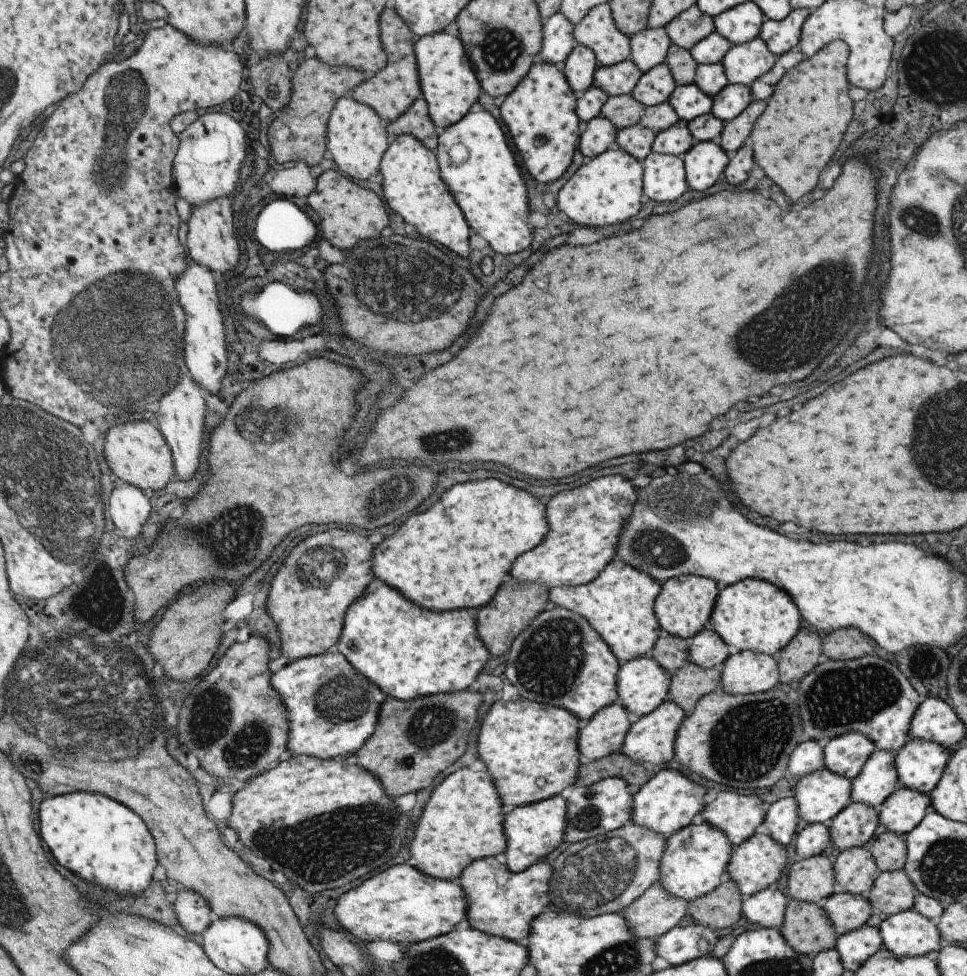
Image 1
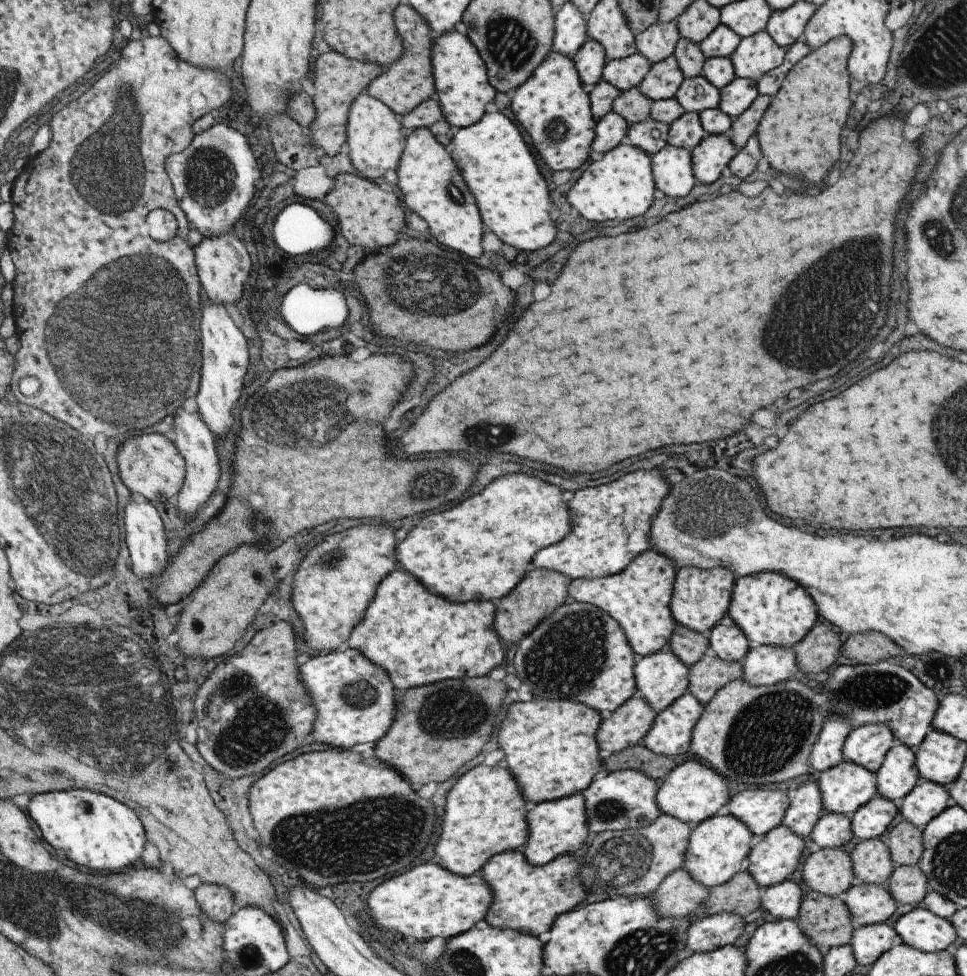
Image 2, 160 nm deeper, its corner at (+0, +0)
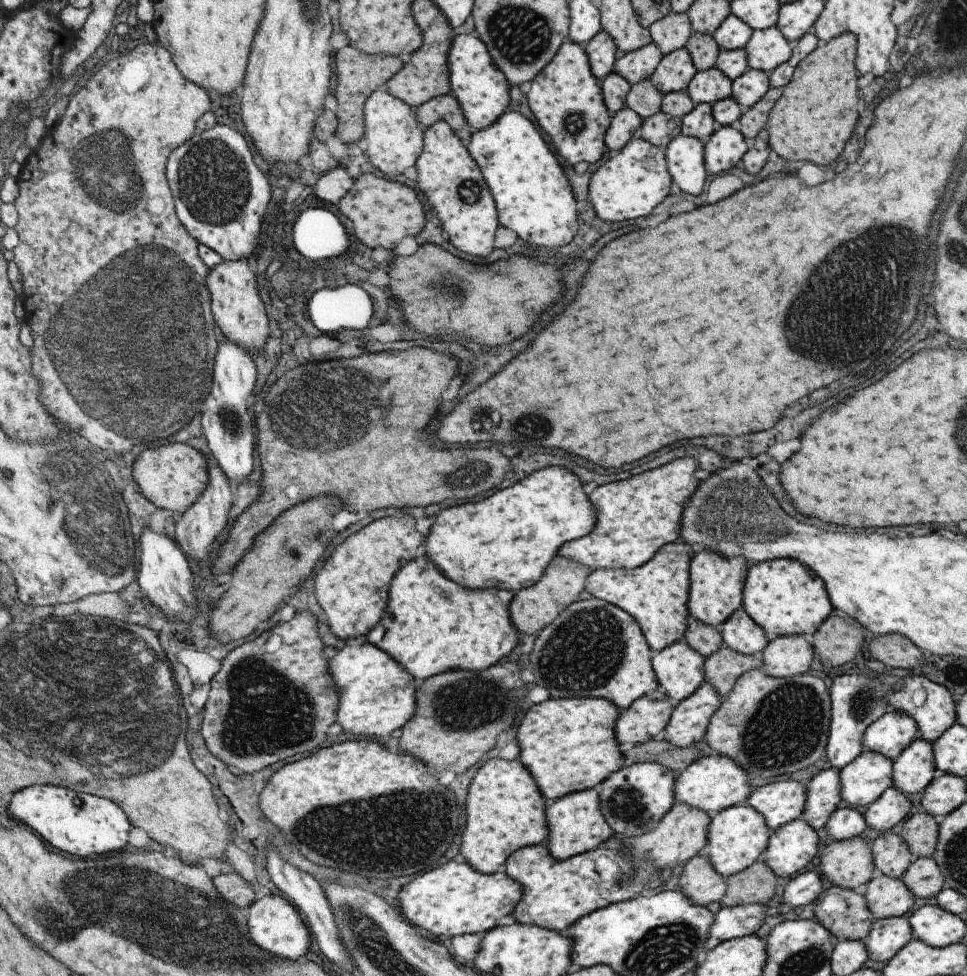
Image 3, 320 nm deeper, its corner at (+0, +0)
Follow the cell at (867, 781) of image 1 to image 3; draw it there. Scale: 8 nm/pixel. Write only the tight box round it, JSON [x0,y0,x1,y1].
[892,739,937,794]

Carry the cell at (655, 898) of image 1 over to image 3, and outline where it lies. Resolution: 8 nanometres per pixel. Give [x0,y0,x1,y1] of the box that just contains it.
[678,852,726,906]

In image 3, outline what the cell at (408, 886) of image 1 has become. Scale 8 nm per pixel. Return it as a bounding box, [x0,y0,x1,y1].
[391,861,523,937]

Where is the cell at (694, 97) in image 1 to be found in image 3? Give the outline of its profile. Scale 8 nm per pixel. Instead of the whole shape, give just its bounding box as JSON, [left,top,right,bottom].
[686,67,732,104]

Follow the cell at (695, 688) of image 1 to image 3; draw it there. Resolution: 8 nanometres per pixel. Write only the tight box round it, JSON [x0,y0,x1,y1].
[704,646,759,697]

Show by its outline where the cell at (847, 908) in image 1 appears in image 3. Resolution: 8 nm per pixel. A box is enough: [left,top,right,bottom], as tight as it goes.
[860,872,914,920]

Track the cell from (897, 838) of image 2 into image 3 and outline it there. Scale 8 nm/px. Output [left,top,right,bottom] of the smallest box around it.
[897,810,938,858]

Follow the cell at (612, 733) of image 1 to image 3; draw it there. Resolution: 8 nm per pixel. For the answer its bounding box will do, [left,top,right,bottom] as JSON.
[614,696,673,747]

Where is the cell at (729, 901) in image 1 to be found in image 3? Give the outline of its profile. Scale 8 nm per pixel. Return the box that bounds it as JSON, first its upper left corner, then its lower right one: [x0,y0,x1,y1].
[720,860,777,907]

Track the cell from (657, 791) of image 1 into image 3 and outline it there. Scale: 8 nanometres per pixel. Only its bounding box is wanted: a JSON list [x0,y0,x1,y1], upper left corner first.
[674,754,755,815]

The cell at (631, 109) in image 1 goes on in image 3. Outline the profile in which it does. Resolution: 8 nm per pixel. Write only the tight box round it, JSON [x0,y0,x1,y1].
[624,80,662,119]

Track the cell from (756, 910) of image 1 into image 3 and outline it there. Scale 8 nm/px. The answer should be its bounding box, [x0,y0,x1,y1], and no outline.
[782,870,825,907]

